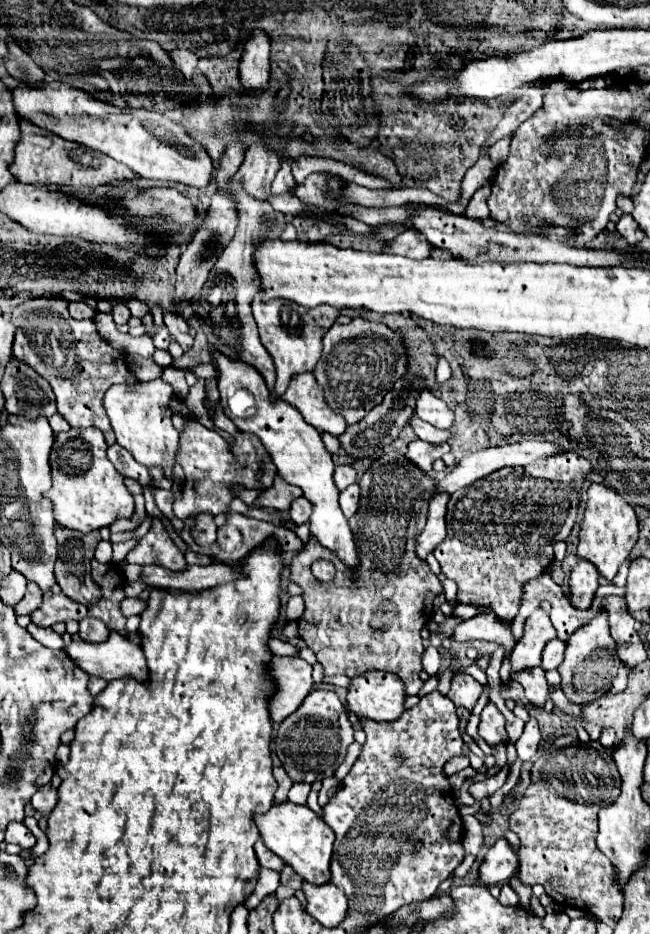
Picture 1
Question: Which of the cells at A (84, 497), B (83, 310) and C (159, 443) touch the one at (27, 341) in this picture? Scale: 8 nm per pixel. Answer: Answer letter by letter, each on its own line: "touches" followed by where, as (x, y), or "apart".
A: touches (95, 427)
B: touches (73, 316)
C: touches (104, 407)

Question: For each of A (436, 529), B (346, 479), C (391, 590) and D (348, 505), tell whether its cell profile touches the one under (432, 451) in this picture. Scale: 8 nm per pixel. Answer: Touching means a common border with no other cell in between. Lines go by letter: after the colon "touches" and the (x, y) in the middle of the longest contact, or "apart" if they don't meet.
A: apart
B: apart
C: touches (415, 464)
D: apart

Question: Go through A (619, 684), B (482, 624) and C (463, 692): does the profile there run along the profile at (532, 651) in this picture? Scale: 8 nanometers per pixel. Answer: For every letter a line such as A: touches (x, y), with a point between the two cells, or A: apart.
A: apart
B: touches (510, 655)
C: apart

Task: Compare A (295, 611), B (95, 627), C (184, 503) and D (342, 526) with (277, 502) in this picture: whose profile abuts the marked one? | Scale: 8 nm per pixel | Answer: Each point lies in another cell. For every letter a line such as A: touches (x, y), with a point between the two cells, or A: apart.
A: apart
B: apart
C: touches (270, 484)
D: touches (290, 484)

